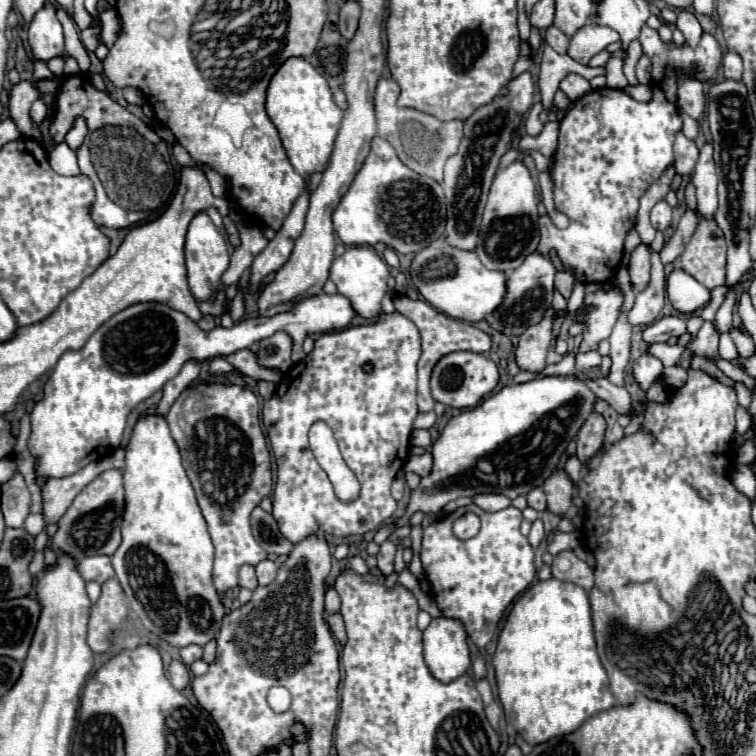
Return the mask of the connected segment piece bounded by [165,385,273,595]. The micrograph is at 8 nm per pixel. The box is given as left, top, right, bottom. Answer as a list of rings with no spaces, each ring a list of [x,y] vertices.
[[[201,385],[193,389],[185,389],[177,401],[171,405],[167,413],[167,423],[171,429],[171,437],[179,447],[185,473],[195,489],[199,507],[209,525],[209,535],[215,545],[215,567],[213,581],[215,589],[223,595],[227,589],[237,587],[237,573],[241,565],[257,565],[267,559],[267,553],[255,541],[251,531],[251,511],[259,507],[265,497],[271,497],[273,491],[273,475],[271,475],[271,455],[267,451],[267,443],[263,431],[259,427],[259,403],[251,389],[233,387],[233,385]]]

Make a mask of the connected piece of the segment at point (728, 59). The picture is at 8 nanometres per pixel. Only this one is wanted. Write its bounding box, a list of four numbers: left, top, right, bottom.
[723,51,743,81]

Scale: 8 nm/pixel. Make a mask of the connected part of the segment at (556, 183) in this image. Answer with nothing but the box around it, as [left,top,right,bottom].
[537,27,723,299]

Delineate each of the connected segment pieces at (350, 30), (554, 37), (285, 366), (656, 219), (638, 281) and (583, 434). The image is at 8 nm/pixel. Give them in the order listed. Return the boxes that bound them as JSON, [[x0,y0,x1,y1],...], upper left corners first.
[[339,1,361,39],[545,25,569,53],[257,331,293,373],[651,201,671,231],[629,243,649,291],[577,413,607,465]]

